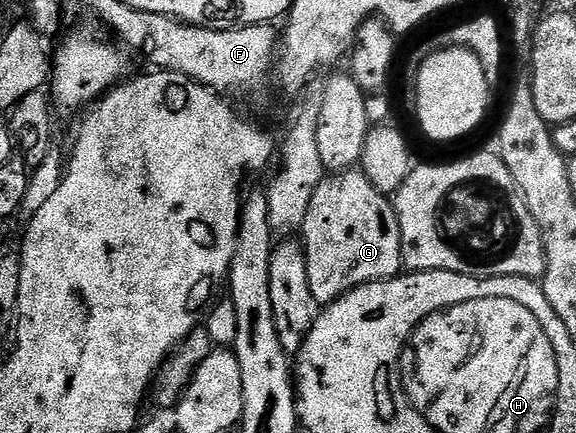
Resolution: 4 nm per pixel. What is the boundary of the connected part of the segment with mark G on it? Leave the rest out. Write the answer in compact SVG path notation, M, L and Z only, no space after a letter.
M355 168L324 177L313 192L309 212L305 212L301 245L307 255L309 292L320 307L358 286L398 278L404 269L401 232L392 199L373 188Z

